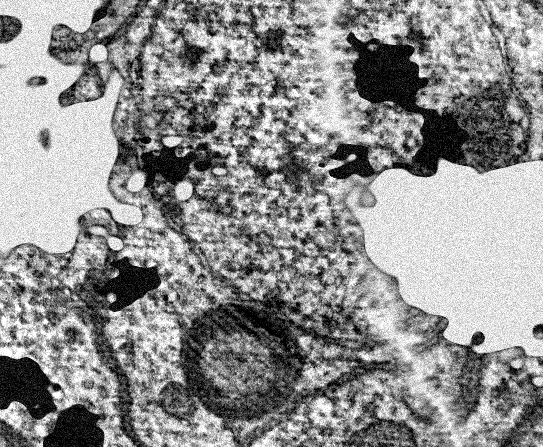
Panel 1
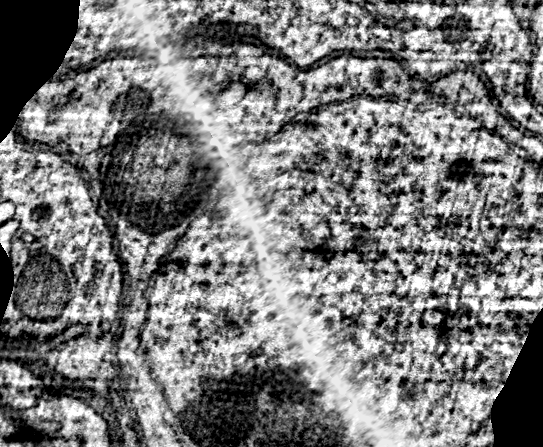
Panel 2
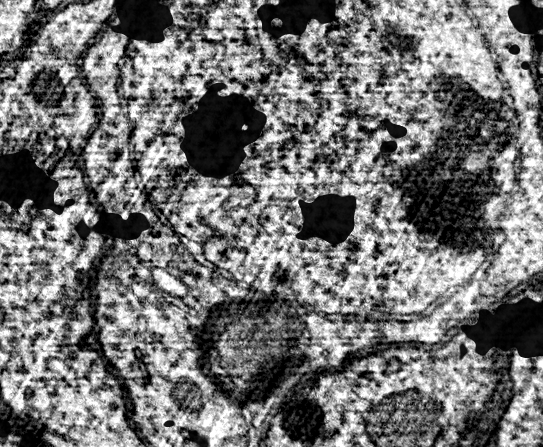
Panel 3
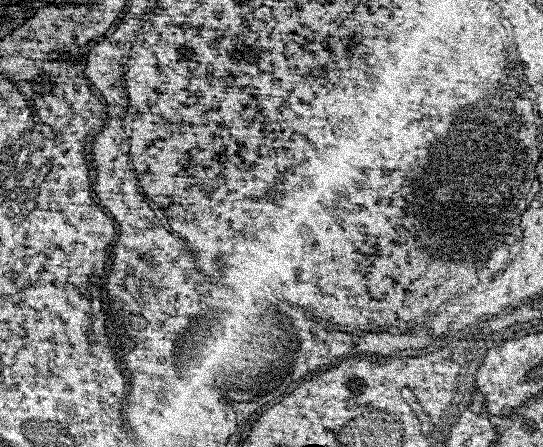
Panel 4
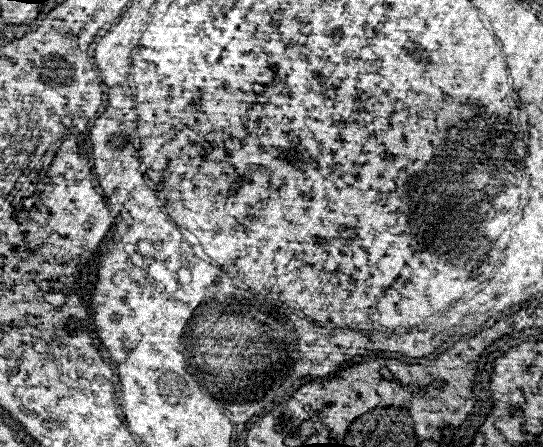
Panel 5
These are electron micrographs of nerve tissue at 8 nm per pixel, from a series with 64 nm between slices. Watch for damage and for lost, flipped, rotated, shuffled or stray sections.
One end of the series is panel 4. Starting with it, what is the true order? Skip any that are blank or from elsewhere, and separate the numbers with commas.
4, 2, 1, 5, 3

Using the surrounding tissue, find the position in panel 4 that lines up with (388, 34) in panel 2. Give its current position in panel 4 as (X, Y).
(64, 149)

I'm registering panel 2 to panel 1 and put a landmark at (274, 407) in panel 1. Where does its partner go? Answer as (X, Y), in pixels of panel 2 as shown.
(108, 198)

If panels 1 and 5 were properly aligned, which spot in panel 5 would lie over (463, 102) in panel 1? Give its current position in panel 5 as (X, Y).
(466, 113)

